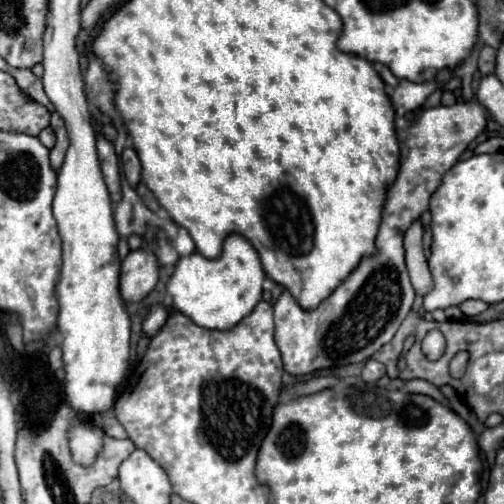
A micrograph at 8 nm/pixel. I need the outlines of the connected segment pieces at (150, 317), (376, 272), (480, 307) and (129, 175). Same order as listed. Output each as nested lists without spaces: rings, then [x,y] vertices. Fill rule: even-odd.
[[[154,305],[154,307],[148,311],[148,315],[146,315],[144,323],[142,323],[144,333],[146,333],[148,337],[154,337],[154,335],[164,327],[166,319],[168,319],[168,309],[166,309],[164,305]]]
[[[472,97],[470,101],[450,107],[440,105],[434,109],[424,109],[410,125],[406,137],[408,157],[402,161],[396,181],[388,187],[388,199],[376,237],[378,253],[366,257],[360,267],[326,301],[322,301],[316,311],[304,311],[288,291],[284,291],[274,303],[274,339],[282,353],[284,369],[290,375],[302,377],[320,369],[360,363],[392,341],[400,323],[410,313],[416,297],[404,265],[404,231],[428,209],[430,197],[442,183],[444,173],[458,161],[464,149],[486,129],[490,121],[492,117],[488,109],[476,97]]]
[[[464,301],[462,305],[460,305],[460,309],[462,309],[462,313],[466,315],[466,317],[472,317],[472,315],[480,315],[482,311],[486,311],[488,309],[488,305],[484,303],[484,301]]]
[[[132,147],[124,149],[124,153],[122,153],[122,171],[124,171],[128,183],[132,183],[132,187],[136,187],[138,181],[140,181],[140,169],[142,167],[140,167],[140,159],[138,159],[136,151]]]

